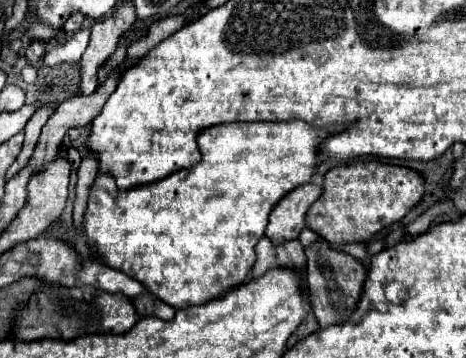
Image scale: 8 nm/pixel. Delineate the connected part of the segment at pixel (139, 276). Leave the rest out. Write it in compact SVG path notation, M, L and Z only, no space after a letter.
M305 121L225 123L199 133L201 161L197 165L181 169L157 183L119 191L113 177L97 175L85 213L87 245L103 255L105 265L133 277L175 309L207 303L229 287L245 281L247 271L255 263L255 245L265 235L271 209L289 191L311 181L325 133L339 131L341 129L313 129L313 125L305 125Z

